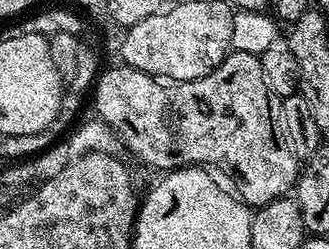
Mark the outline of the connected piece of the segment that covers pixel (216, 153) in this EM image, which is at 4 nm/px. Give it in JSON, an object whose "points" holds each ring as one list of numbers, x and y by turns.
{"points":[[231,51,223,63,219,63,219,67,206,77,172,83,147,75,130,65,117,63,114,69,106,73,104,70,98,76,91,90,91,101,93,97,96,116,108,125,116,140,121,145,125,144,143,164,161,169,157,171,195,165,234,173,238,181,236,192,241,200,250,207,260,207,286,196,296,186,299,176,299,158,289,145,280,108,275,107,274,98,267,89,267,74,261,60,256,53]]}

